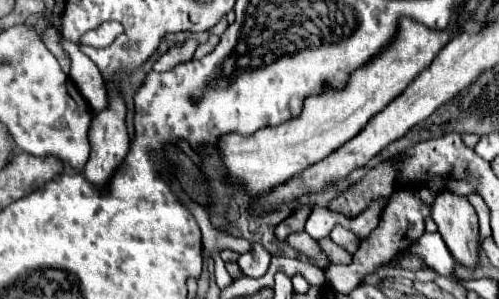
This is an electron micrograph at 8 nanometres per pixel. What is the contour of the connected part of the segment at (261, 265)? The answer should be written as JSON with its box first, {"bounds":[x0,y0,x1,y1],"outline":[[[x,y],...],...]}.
{"bounds":[238,243,272,277],"outline":[[[254,243],[250,253],[240,255],[238,265],[240,265],[240,269],[242,269],[242,273],[244,273],[246,277],[262,277],[262,275],[268,271],[270,257],[272,257],[272,255],[270,255],[262,245]]]}

